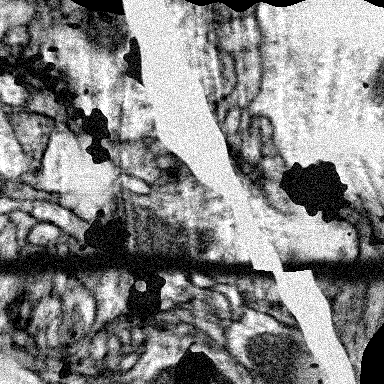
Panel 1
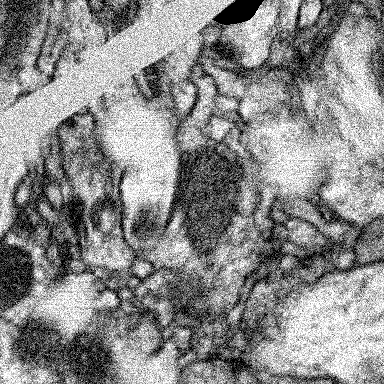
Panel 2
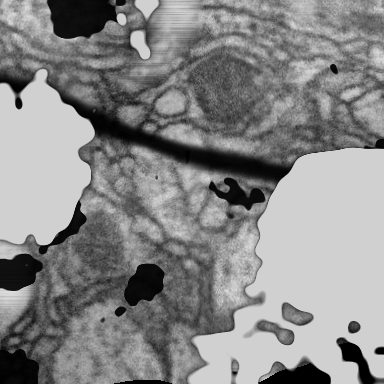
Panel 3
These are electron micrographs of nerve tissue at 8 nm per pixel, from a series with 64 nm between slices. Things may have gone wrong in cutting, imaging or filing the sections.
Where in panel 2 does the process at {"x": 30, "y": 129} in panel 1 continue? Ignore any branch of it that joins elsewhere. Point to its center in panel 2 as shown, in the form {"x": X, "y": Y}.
{"x": 279, "y": 47}

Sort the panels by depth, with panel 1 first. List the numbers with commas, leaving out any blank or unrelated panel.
1, 2, 3

